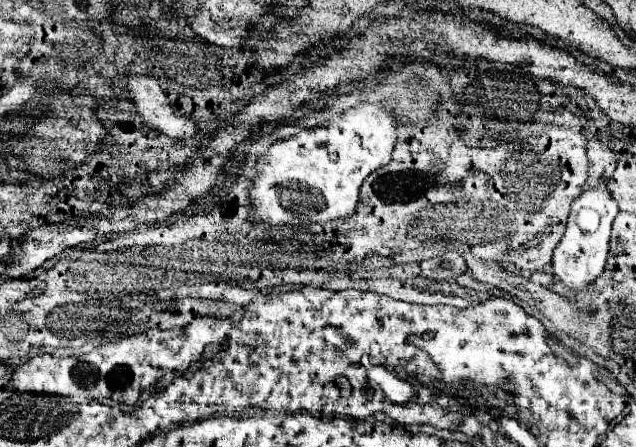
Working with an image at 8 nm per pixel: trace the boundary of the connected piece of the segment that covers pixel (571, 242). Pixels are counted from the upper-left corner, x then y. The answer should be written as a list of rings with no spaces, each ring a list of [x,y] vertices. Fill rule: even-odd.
[[[602,178],[598,186],[586,188],[572,204],[568,224],[566,224],[566,234],[560,240],[560,244],[554,250],[552,266],[554,266],[554,276],[564,282],[572,290],[580,290],[582,286],[590,284],[600,276],[604,270],[604,264],[608,260],[608,240],[612,232],[612,222],[618,214],[618,202],[612,198],[608,190],[608,180]]]

